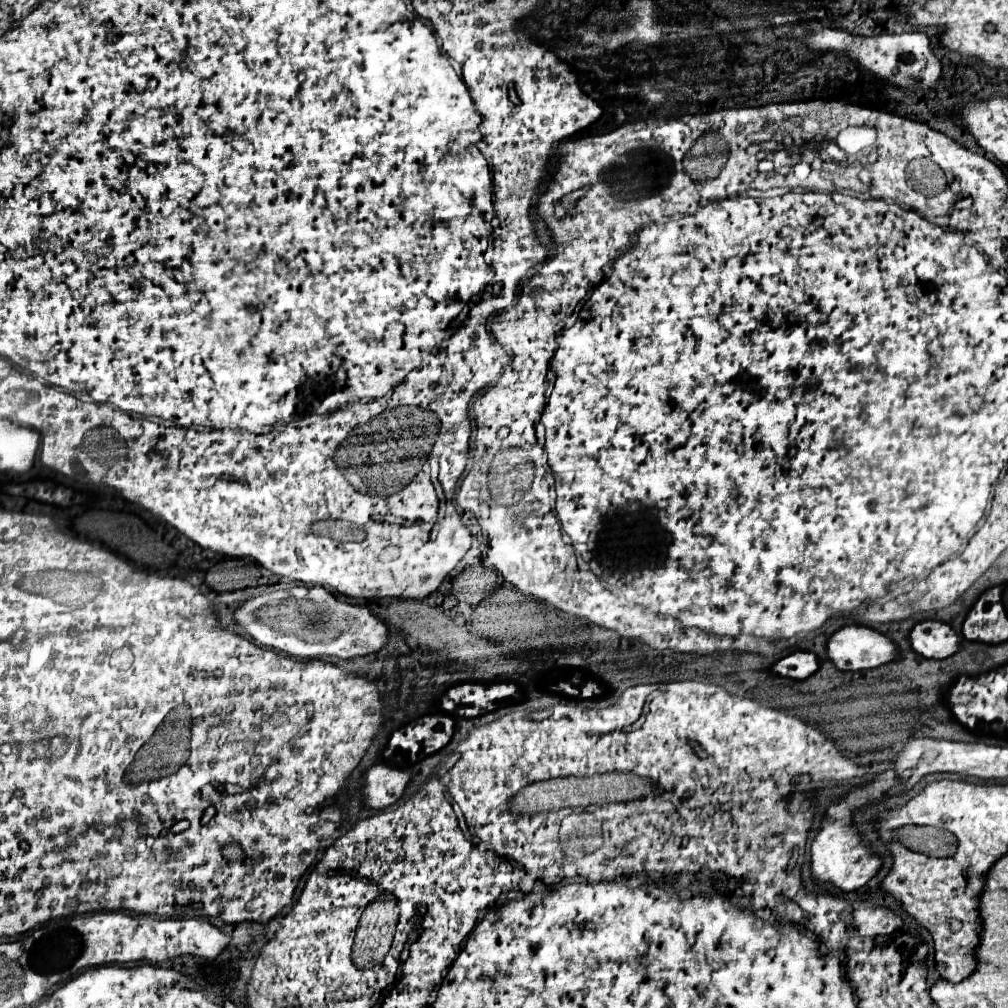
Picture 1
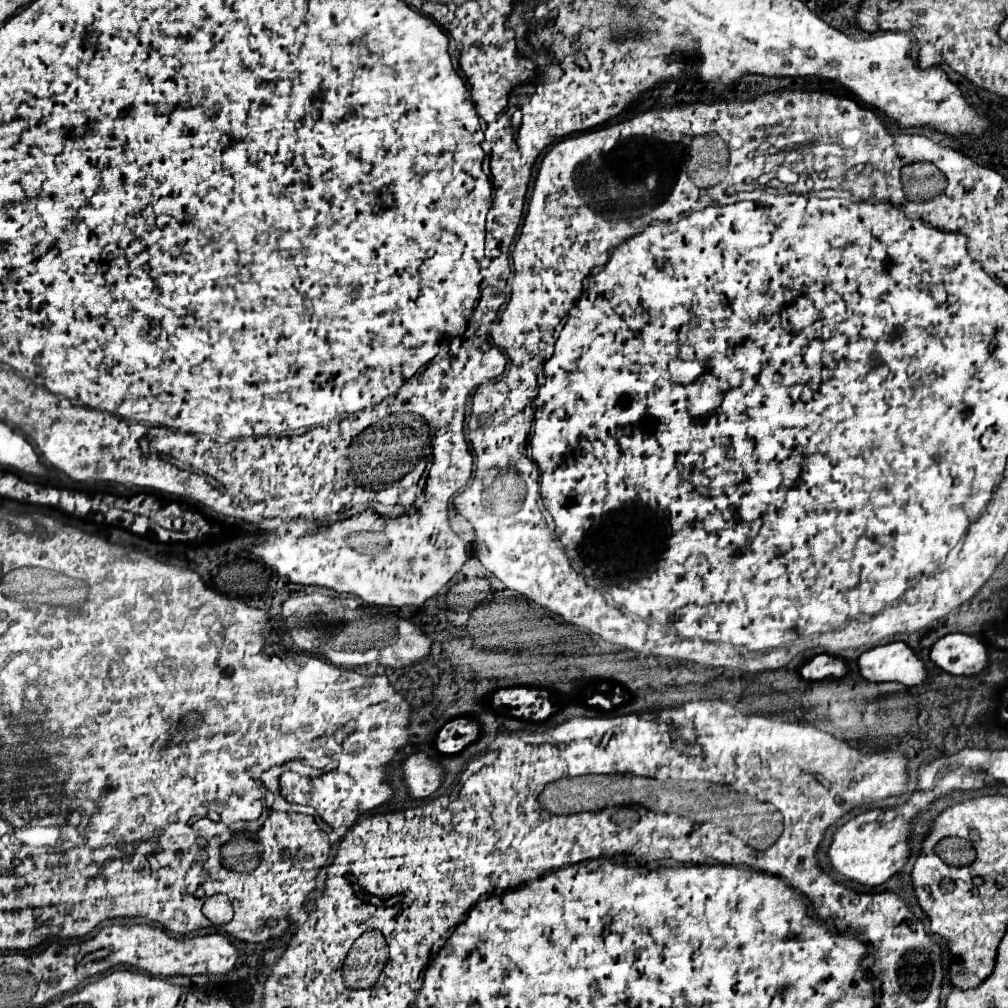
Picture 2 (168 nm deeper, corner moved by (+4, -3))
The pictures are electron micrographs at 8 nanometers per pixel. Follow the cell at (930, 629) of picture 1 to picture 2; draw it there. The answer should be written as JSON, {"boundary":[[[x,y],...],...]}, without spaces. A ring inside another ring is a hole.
{"boundary":[[[949,633],[933,643],[929,659],[951,675],[975,675],[987,665],[987,647],[973,635]]]}

